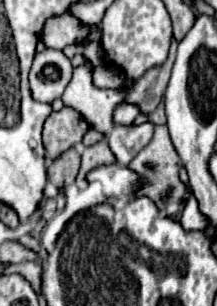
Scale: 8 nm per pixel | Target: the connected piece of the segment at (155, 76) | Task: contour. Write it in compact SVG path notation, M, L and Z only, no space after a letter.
M172 42L170 46L170 54L168 54L168 60L158 66L158 70L150 70L150 74L144 74L130 92L126 92L124 96L124 102L128 104L134 104L138 106L140 114L152 114L156 110L156 106L160 104L162 96L164 96L164 90L166 90L166 84L168 84L168 78L170 78L170 72L172 72L172 66L174 66L174 58L176 58L176 42Z

